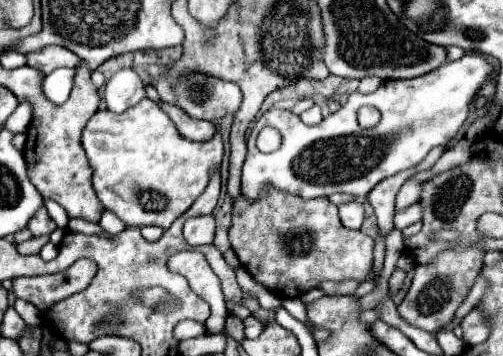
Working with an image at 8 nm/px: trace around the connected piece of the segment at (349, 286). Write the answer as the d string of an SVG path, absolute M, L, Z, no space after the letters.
M344 281L344 283L324 283L322 289L328 291L328 293L334 293L334 295L350 295L354 293L354 289L358 287L356 281Z

